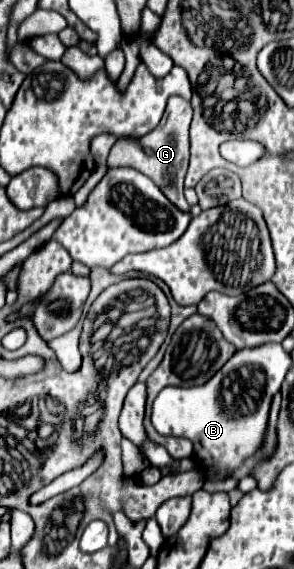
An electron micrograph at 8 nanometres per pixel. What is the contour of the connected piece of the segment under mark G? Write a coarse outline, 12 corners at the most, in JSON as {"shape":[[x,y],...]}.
{"shape":[[170,96],[161,123],[119,139],[109,167],[153,179],[181,211],[191,105]]}

